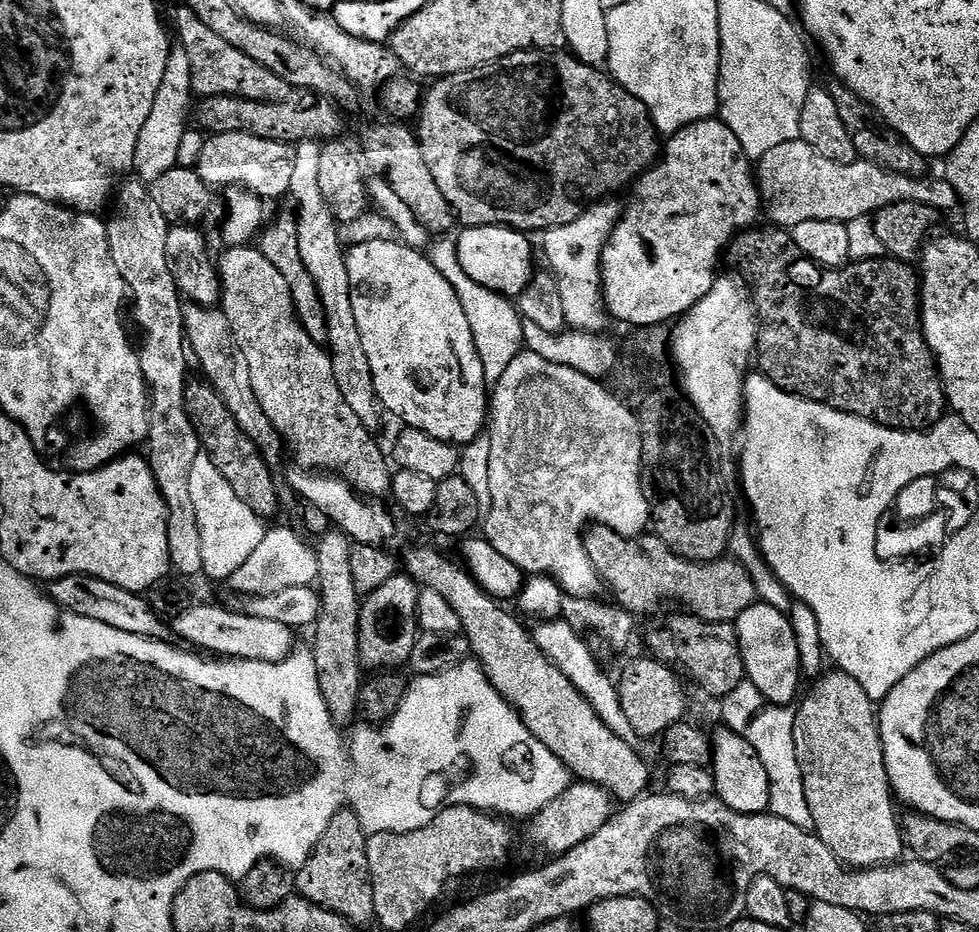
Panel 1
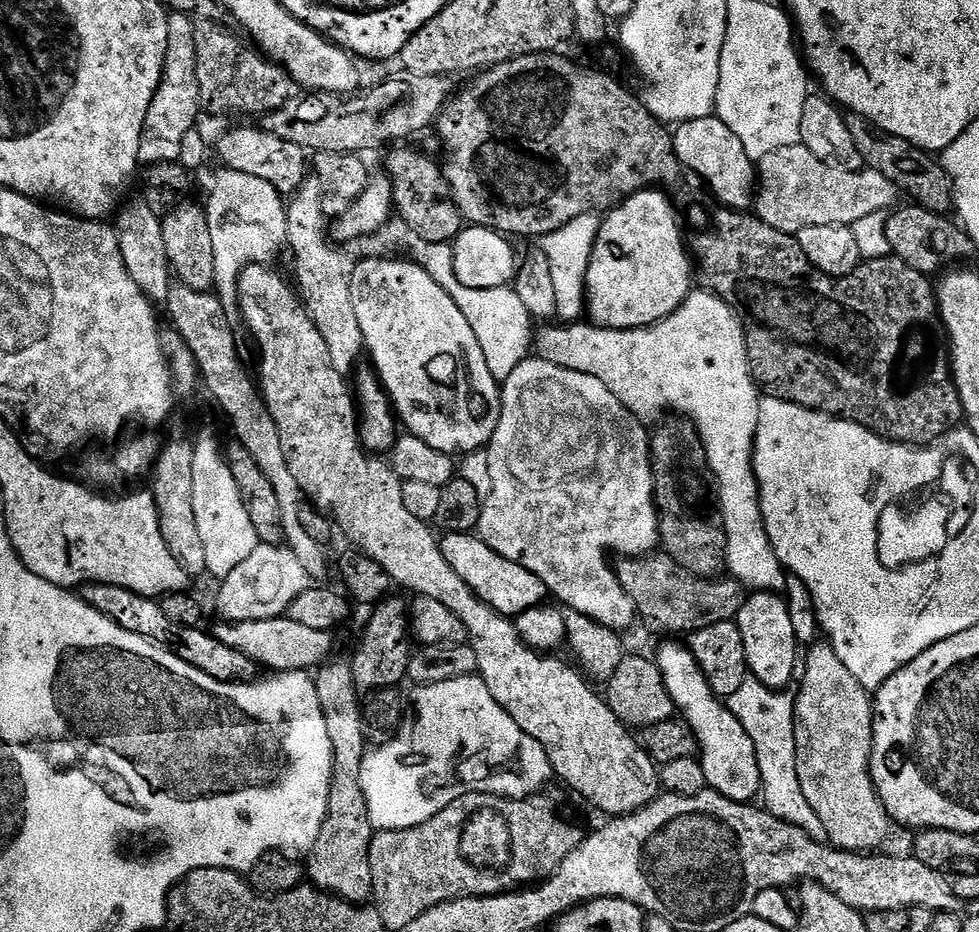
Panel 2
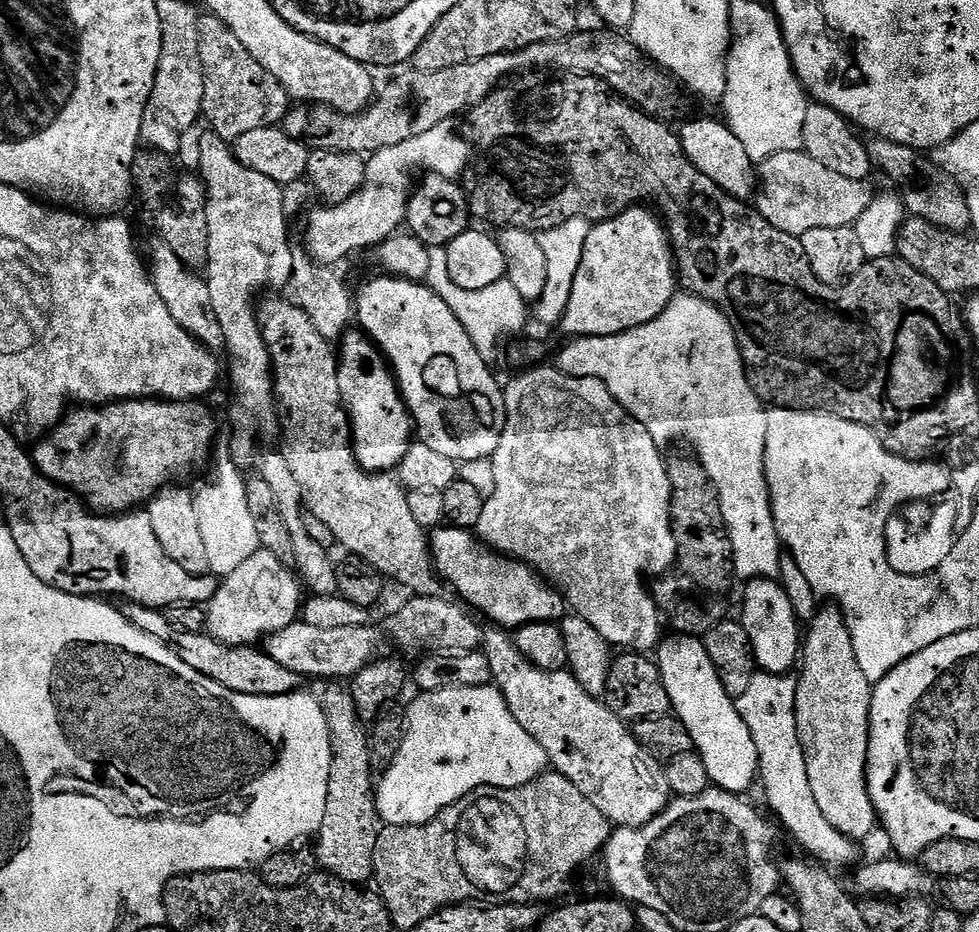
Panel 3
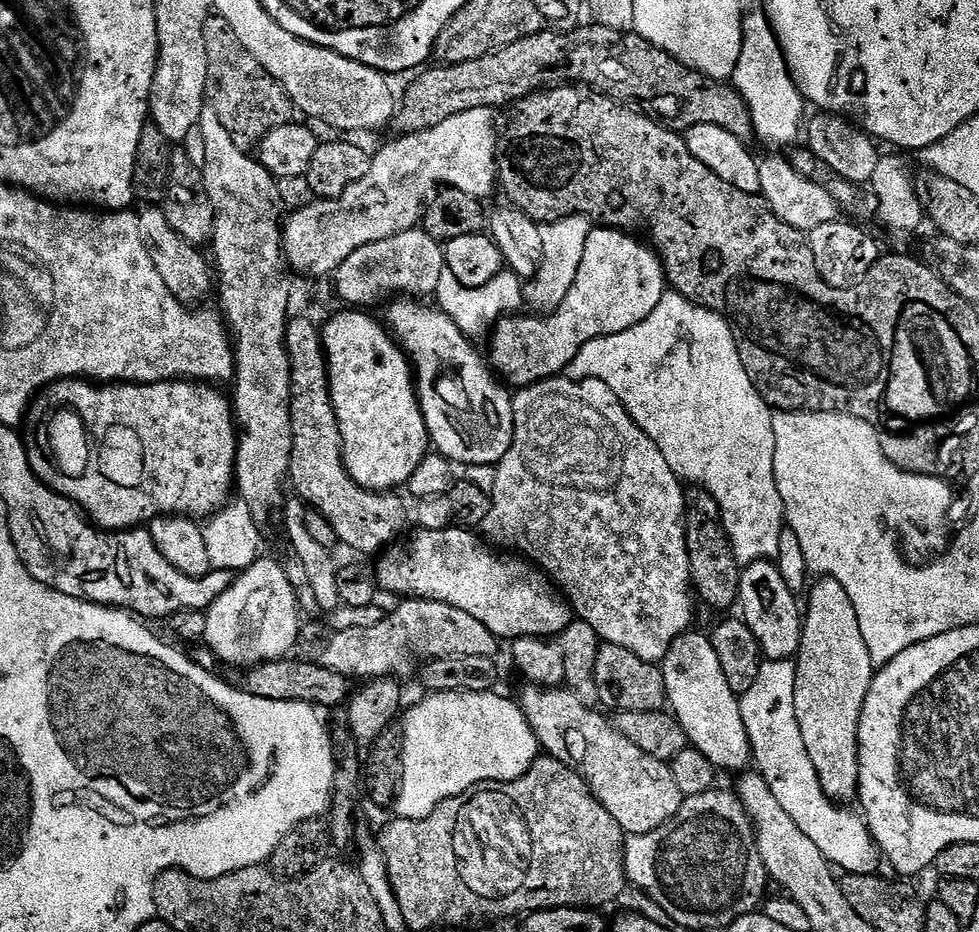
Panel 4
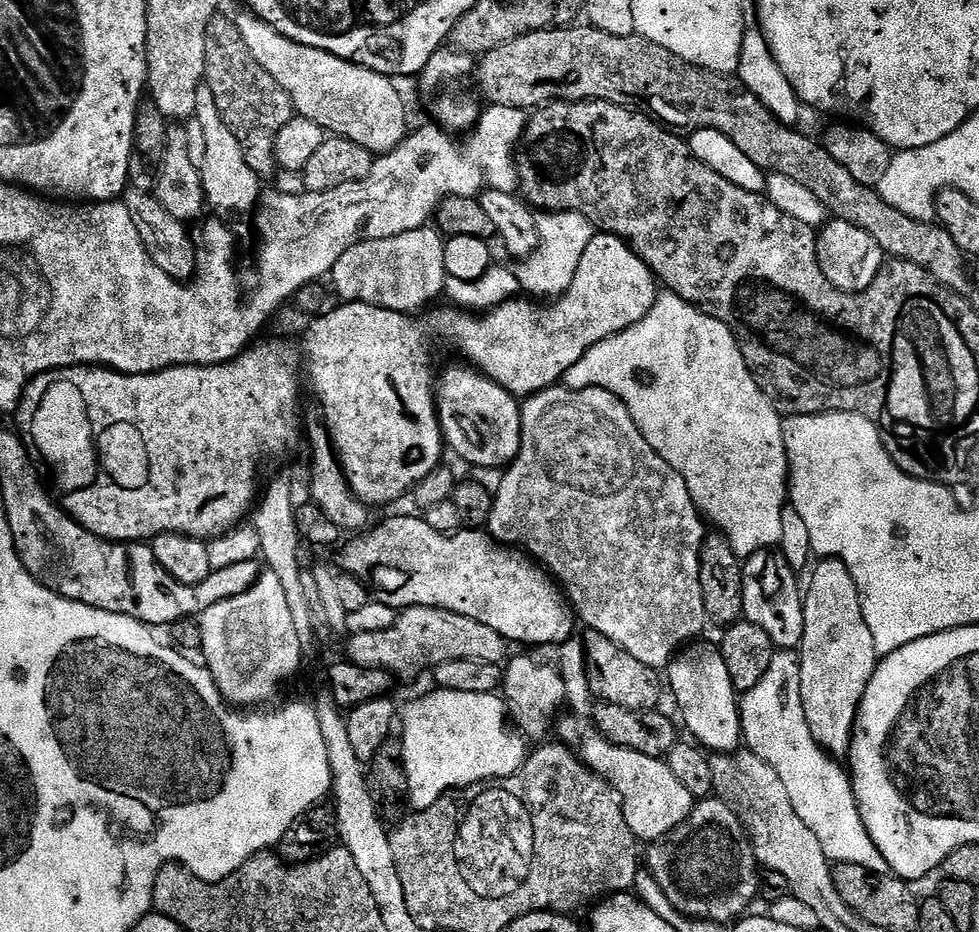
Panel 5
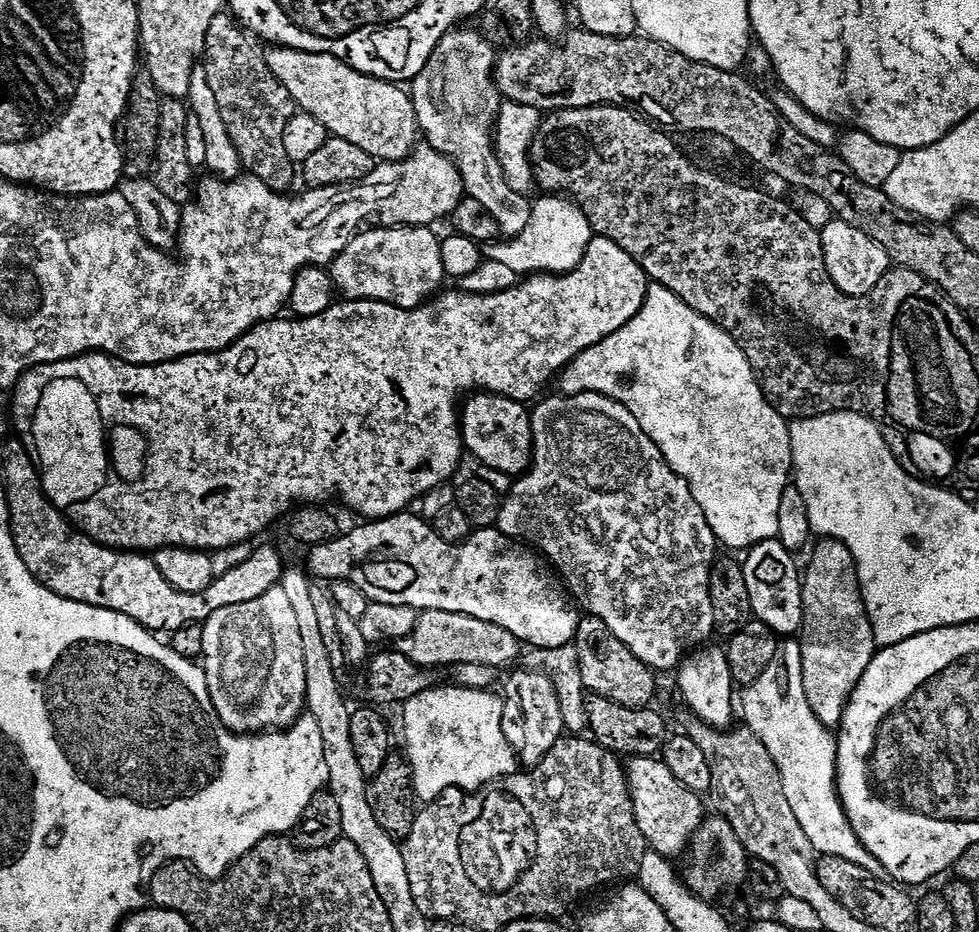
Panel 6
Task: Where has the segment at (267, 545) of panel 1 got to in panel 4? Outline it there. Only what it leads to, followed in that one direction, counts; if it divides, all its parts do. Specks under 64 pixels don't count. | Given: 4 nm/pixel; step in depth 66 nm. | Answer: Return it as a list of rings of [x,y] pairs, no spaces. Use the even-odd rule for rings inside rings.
[[[258,558],[233,579],[230,590],[207,608],[206,634],[203,643],[221,665],[233,664],[247,670],[271,660],[282,660],[301,639],[302,613],[296,602],[296,588],[290,586],[283,563]]]

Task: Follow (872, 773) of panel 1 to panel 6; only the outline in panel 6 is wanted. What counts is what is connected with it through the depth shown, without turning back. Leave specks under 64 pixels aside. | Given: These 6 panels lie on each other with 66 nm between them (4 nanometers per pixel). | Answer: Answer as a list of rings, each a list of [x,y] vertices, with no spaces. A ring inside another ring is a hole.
[[[824,538],[819,542],[821,544],[816,549],[811,549],[812,561],[808,569],[805,567],[802,572],[804,626],[798,633],[802,654],[802,686],[806,690],[806,702],[810,702],[810,710],[814,710],[818,722],[825,724],[829,730],[836,730],[842,722],[852,691],[858,686],[862,674],[866,674],[866,666],[870,666],[877,654],[878,645],[862,598],[854,554],[850,554],[841,540]]]

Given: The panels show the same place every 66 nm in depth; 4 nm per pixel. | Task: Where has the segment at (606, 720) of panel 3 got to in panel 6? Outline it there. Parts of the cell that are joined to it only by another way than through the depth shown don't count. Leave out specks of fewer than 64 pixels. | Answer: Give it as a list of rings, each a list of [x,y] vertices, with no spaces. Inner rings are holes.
[[[633,756],[627,761],[628,789],[634,802],[638,828],[648,839],[649,849],[669,858],[683,853],[692,842],[692,835],[706,819],[706,804],[697,793],[691,792],[674,774],[663,759],[654,756]]]

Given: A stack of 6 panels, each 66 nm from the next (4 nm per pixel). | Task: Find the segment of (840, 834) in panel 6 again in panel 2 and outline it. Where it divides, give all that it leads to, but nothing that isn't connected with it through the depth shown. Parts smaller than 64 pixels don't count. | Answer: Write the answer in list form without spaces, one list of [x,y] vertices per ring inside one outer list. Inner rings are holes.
[[[749,678],[738,686],[734,695],[727,697],[726,705],[736,715],[738,722],[750,734],[750,742],[754,742],[754,750],[758,758],[758,770],[760,771],[760,783],[762,785],[763,807],[787,824],[798,826],[806,834],[810,834],[815,840],[825,839],[822,822],[818,822],[818,814],[810,810],[810,802],[806,802],[806,794],[802,794],[802,782],[798,782],[798,766],[796,765],[796,698],[791,691],[767,688],[762,682]]]

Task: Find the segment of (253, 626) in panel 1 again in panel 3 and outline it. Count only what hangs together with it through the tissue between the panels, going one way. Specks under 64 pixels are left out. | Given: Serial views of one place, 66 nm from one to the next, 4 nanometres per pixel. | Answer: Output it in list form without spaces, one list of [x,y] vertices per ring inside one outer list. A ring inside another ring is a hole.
[[[297,622],[267,637],[266,651],[270,658],[274,658],[274,662],[286,666],[286,670],[294,670],[302,678],[317,676],[323,682],[344,682],[377,659],[380,636],[372,627],[371,623],[366,623],[362,626],[322,630],[319,626]]]

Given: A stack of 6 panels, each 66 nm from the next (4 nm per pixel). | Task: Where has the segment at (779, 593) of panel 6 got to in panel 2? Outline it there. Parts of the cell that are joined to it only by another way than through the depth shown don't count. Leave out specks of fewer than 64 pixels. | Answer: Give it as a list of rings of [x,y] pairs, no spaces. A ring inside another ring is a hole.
[[[752,592],[745,599],[734,623],[740,628],[742,646],[746,646],[749,673],[767,688],[787,689],[792,675],[794,680],[798,672],[798,656],[796,660],[798,641],[794,634],[794,626],[790,623],[785,597],[774,592]]]

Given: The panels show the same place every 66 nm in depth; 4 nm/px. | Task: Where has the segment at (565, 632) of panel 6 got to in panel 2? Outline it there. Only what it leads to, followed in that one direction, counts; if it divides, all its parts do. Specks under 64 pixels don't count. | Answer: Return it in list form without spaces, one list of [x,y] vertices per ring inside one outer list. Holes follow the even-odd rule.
[[[450,532],[440,540],[440,549],[446,556],[446,562],[450,562],[450,567],[478,594],[478,598],[486,606],[490,606],[498,614],[514,618],[531,608],[541,607],[549,599],[548,587],[526,566],[518,566],[518,562],[510,562],[510,558],[502,558],[486,542],[480,539],[479,535],[467,532]]]

